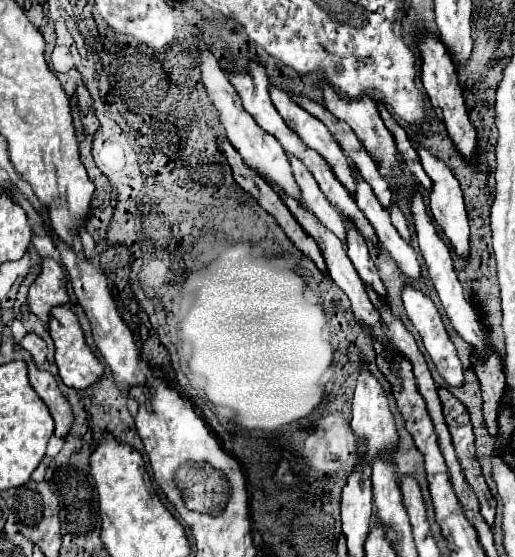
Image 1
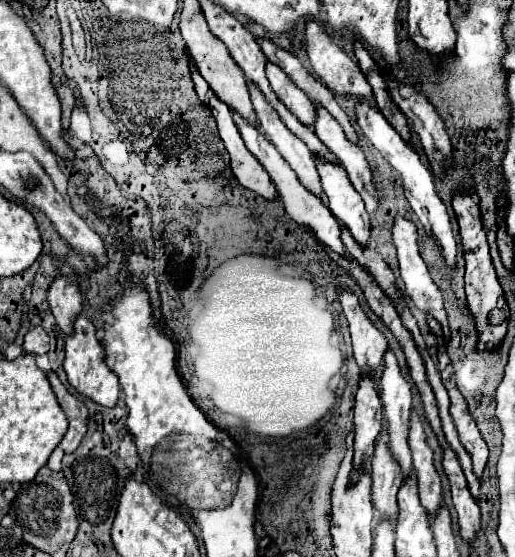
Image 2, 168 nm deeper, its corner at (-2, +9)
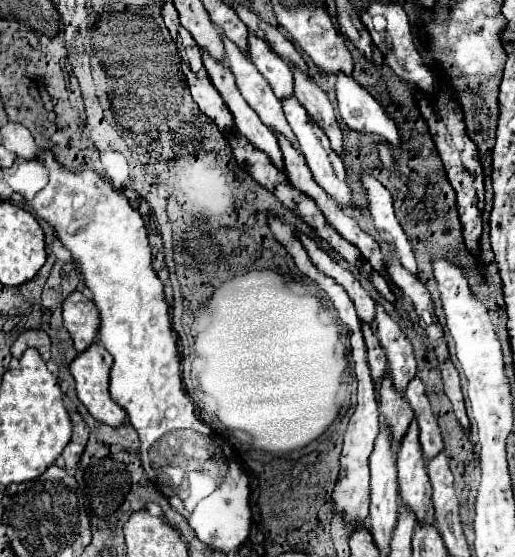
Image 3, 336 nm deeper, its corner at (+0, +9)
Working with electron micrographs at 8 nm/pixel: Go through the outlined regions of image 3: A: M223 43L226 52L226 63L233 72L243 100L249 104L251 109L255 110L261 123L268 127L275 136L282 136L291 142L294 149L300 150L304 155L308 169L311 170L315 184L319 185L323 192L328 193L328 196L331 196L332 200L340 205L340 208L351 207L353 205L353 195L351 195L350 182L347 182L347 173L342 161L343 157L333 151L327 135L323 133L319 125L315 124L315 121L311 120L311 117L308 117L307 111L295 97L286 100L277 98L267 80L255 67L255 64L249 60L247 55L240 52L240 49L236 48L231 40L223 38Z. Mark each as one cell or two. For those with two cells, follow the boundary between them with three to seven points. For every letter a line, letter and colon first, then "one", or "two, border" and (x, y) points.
A: two, border (282, 100), (283, 115), (299, 148)

